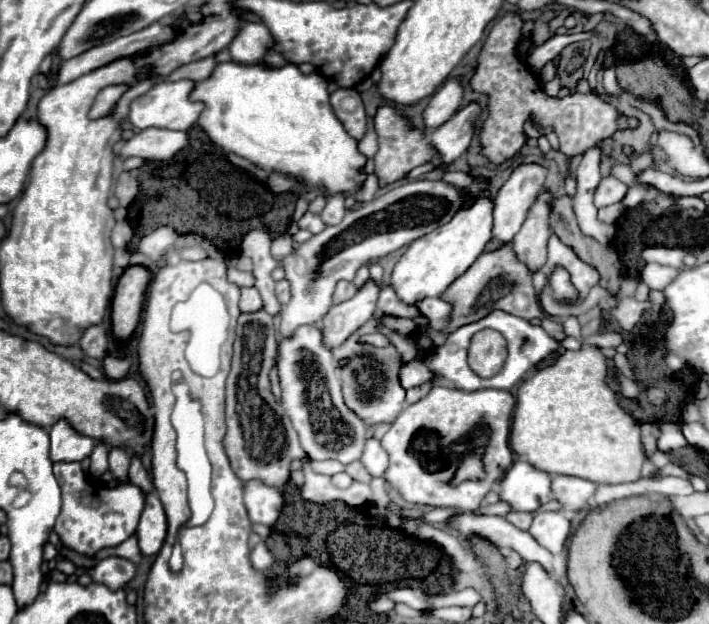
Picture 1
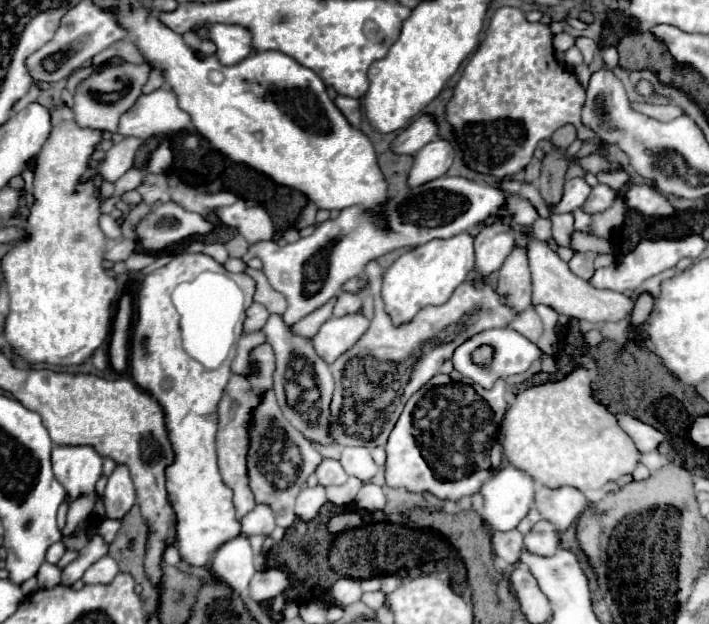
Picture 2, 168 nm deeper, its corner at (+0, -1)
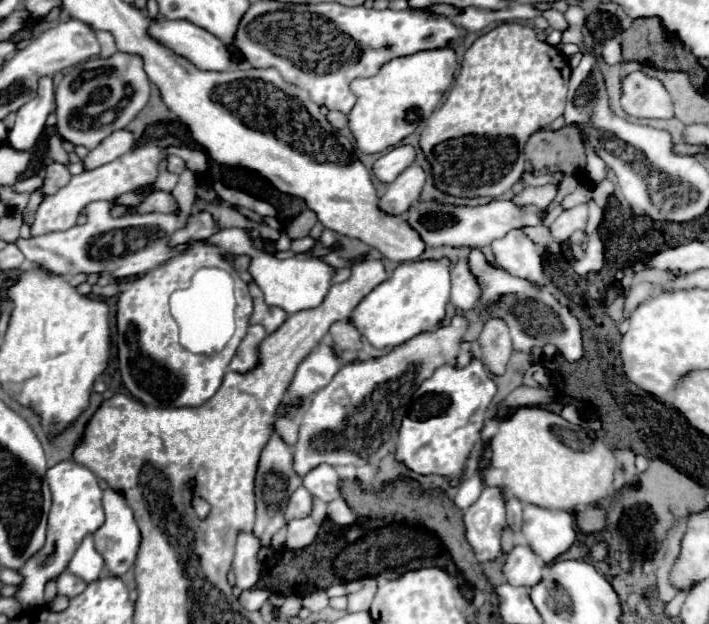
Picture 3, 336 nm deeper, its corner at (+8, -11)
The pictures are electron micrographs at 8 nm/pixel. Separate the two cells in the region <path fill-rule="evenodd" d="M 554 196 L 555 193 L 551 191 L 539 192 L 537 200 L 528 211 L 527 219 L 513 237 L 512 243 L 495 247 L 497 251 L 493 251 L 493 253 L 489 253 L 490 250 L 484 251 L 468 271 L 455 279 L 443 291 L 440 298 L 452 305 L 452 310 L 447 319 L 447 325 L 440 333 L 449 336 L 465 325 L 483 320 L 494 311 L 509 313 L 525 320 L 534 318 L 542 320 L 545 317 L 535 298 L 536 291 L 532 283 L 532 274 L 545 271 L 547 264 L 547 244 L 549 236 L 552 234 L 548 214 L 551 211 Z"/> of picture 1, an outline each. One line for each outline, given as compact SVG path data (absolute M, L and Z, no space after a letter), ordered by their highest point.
M551 191L539 192L537 200L528 211L527 219L510 244L516 260L519 260L520 264L527 265L532 274L545 271L547 264L547 244L552 234L548 214L551 211L554 196L555 193Z
M510 245L497 246L495 249L497 251L493 253L489 253L490 250L484 251L468 271L455 279L440 295L442 301L452 305L447 325L440 333L449 336L465 325L483 320L494 311L509 313L525 320L534 318L542 320L545 317L535 298L532 273L527 265L520 264L520 261L516 260Z

